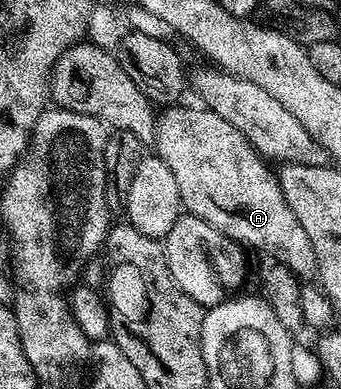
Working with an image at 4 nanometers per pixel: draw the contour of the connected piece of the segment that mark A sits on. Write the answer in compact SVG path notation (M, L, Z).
M207 107L180 108L165 108L164 114L161 112L157 116L154 153L164 160L170 171L174 171L174 179L178 179L181 206L191 216L210 223L210 227L231 241L237 241L241 247L261 249L259 252L263 256L278 259L290 267L290 271L301 282L311 282L317 276L314 247L306 231L302 231L302 223L298 223L290 203L286 203L286 195L282 195L279 176L273 170L272 173L268 170L269 162L256 152L256 148L242 135L242 131L238 131L238 127L226 123L226 119L214 115Z

